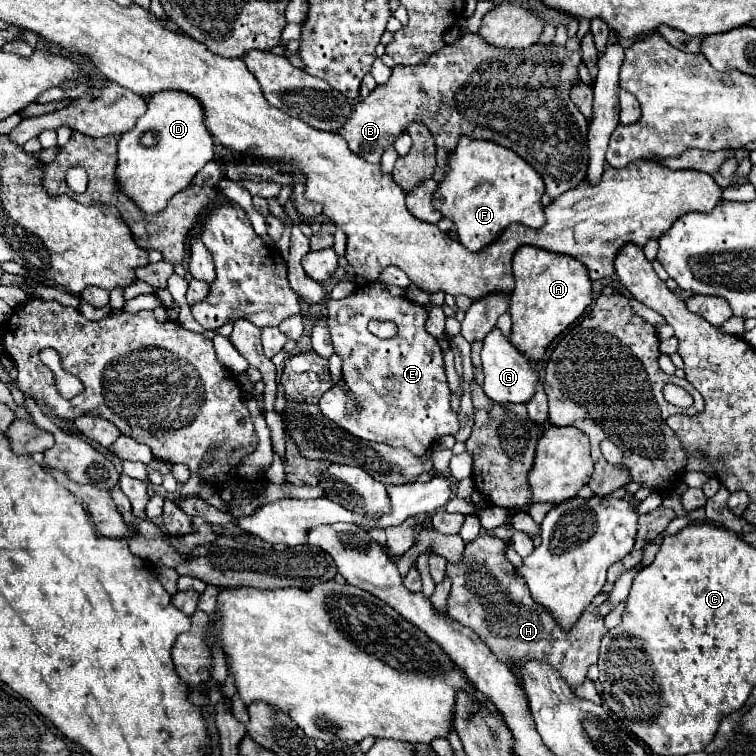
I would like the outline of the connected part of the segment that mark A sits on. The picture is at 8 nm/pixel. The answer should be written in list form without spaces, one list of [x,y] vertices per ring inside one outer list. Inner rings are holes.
[[[522,245],[516,251],[512,271],[516,285],[508,309],[512,315],[510,343],[526,357],[540,361],[552,339],[574,323],[592,303],[592,281],[588,279],[588,269],[578,259],[532,245]]]

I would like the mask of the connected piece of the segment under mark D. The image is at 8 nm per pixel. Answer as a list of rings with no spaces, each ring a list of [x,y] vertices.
[[[160,91],[146,99],[148,109],[146,113],[136,121],[134,129],[120,135],[118,141],[118,167],[116,167],[116,179],[120,183],[120,189],[128,193],[140,205],[146,213],[158,213],[166,207],[166,203],[182,189],[186,189],[194,175],[214,159],[214,139],[208,133],[206,127],[206,115],[204,107],[198,99],[184,91]]]

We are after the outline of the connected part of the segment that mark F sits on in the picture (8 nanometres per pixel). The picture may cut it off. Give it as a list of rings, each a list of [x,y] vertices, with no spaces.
[[[462,135],[456,149],[448,153],[444,179],[436,185],[432,207],[452,221],[452,231],[456,231],[458,241],[468,251],[478,251],[492,243],[510,223],[522,223],[532,229],[542,227],[542,193],[544,183],[540,175],[514,151]]]

